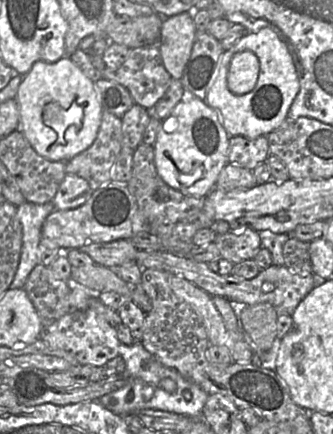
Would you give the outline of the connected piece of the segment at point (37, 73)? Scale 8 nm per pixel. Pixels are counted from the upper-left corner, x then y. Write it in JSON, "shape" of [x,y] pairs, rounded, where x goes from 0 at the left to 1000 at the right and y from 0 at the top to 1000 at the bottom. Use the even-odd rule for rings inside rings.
{"shape":[[[207,131],[171,143],[108,141],[63,189],[48,224],[60,295],[123,359],[201,373],[285,325],[306,276],[306,244],[285,200]]]}

